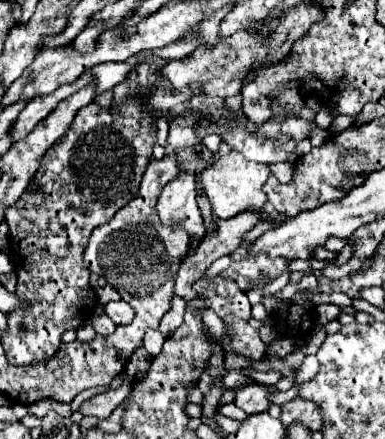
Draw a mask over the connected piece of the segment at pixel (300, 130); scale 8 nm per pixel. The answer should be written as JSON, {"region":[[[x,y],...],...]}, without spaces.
{"region":[[[290,118],[282,124],[282,132],[284,134],[290,134],[294,140],[304,140],[308,138],[310,130],[316,126],[316,122],[312,120],[302,120],[302,118]]]}

